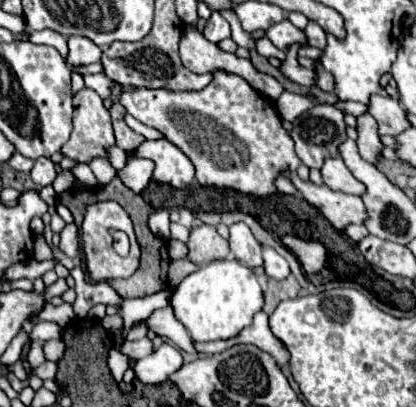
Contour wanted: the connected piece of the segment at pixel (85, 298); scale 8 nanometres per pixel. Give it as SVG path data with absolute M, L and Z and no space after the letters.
M49 224L45 225L44 228L44 237L47 241L47 244L51 246L53 254L55 254L55 260L63 266L67 266L71 270L71 276L75 278L75 292L77 292L77 300L73 302L73 310L75 310L75 316L77 318L85 318L87 312L95 306L95 304L111 304L115 308L121 306L121 298L119 294L107 284L107 282L93 282L89 278L89 274L77 266L77 262L69 256L65 256L55 244L52 242L53 233L50 229Z

